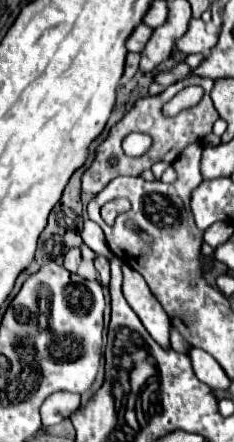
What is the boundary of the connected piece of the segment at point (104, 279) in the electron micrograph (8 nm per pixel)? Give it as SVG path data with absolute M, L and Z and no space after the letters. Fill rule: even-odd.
M99 255L99 257L95 259L95 269L97 269L99 275L101 275L101 285L107 287L107 285L109 285L109 261L103 259L103 255Z

